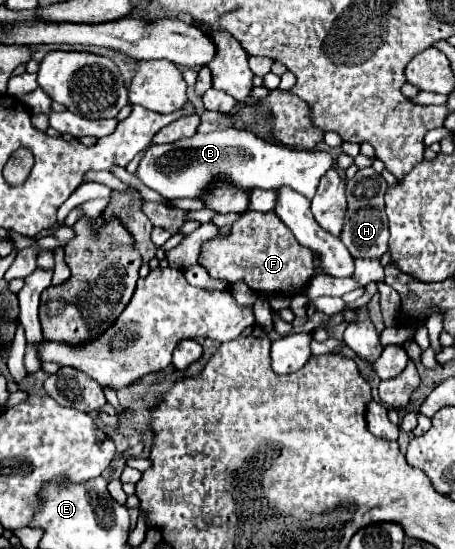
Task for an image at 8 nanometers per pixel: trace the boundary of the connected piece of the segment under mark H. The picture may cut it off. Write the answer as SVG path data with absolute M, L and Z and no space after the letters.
M373 167L359 169L353 179L347 181L347 215L343 225L343 243L351 251L351 255L357 257L381 257L387 251L389 241L389 229L387 229L387 217L385 217L385 201L383 195L387 191L385 179L373 171Z

